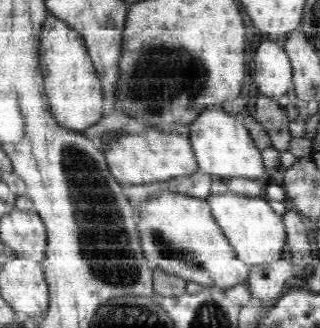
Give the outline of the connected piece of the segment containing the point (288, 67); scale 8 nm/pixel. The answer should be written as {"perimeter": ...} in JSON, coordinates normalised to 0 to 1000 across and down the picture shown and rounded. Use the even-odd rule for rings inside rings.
{"perimeter":[[[819,125],[797,155],[794,253],[813,284],[875,299],[916,256],[913,195],[897,155],[863,125]]]}

